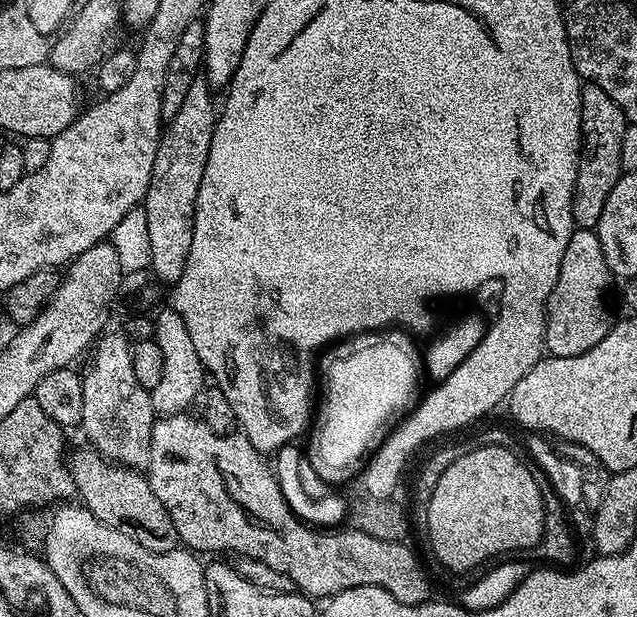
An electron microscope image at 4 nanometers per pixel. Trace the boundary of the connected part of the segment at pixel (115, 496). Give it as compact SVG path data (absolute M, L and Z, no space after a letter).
M91 447L71 450L66 464L72 472L76 484L76 497L84 508L91 511L102 523L122 531L122 535L130 535L134 543L146 547L155 553L168 553L177 548L178 538L174 519L170 519L170 511L162 507L162 499L154 495L147 476L139 469L128 469L104 460L102 454Z

